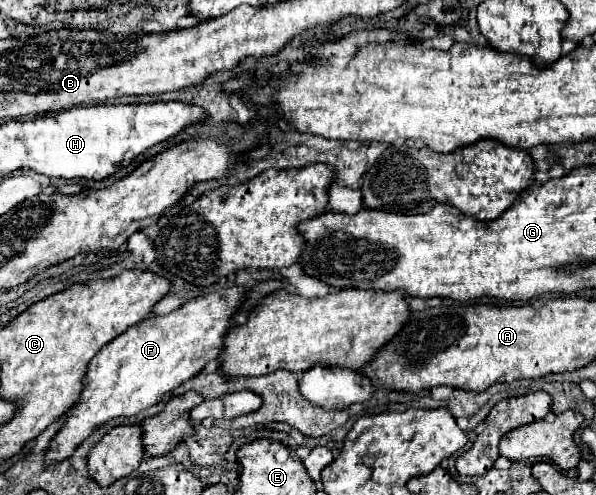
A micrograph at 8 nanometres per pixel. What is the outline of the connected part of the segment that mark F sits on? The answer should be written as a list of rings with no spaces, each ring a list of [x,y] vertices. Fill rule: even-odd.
[[[225,287],[191,299],[169,315],[153,315],[107,343],[91,359],[83,377],[79,401],[67,413],[63,427],[49,443],[45,455],[47,465],[69,459],[89,435],[111,419],[137,415],[139,411],[161,403],[165,395],[195,377],[223,351],[223,335],[229,331],[231,317],[243,301],[243,287]]]

